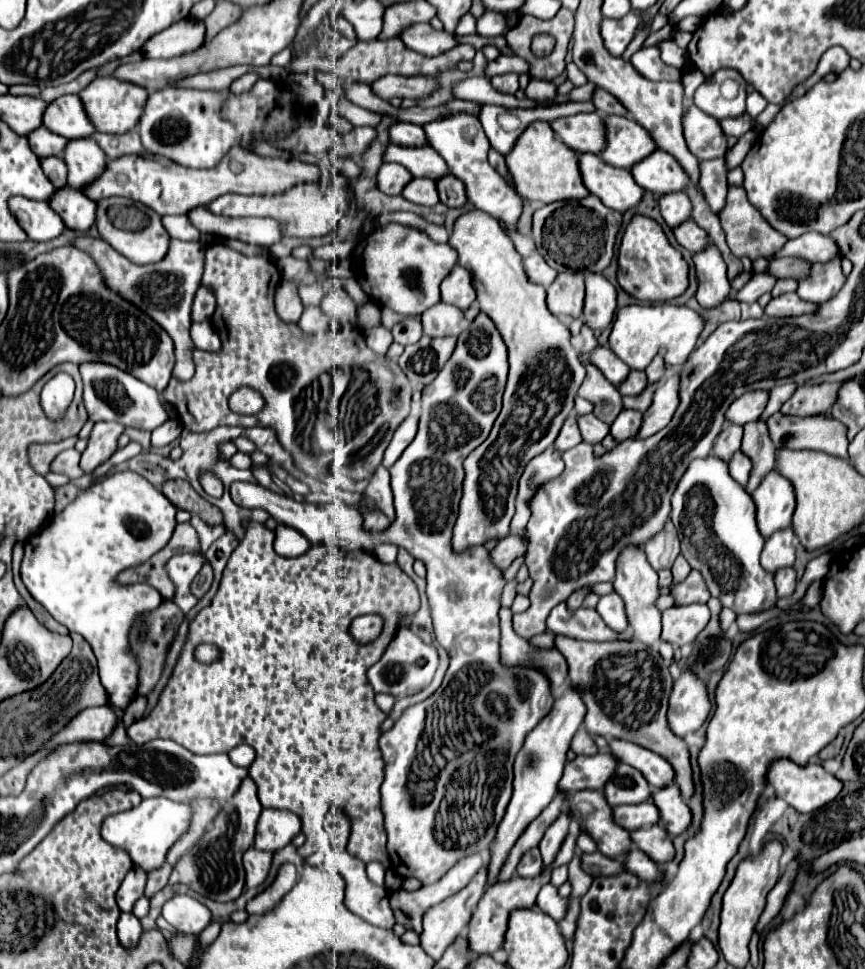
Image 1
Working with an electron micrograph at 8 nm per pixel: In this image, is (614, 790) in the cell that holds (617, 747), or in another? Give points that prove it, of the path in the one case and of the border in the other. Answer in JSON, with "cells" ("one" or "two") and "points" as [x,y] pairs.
{"cells":"two","points":[[620,763],[626,763],[638,769],[653,791]]}

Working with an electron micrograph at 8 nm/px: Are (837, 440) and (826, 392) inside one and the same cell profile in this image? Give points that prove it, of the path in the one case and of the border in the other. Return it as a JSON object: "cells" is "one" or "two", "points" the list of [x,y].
{"cells":"two","points":[[780,412],[782,414],[793,414],[801,417],[815,416],[818,414],[827,415]]}

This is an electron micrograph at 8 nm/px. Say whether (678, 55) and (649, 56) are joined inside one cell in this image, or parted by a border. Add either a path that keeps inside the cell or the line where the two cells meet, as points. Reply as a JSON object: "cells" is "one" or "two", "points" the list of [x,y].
{"cells":"two","points":[[659,45],[662,47],[661,59],[667,65],[670,65],[671,67],[676,67],[677,69],[683,71]]}

